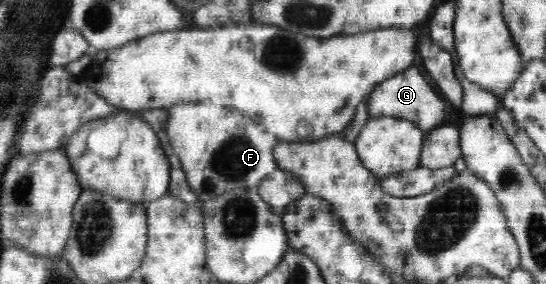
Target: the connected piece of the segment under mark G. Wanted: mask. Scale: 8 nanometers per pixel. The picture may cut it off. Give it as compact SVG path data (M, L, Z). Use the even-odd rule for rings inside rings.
M410 66L381 81L371 91L368 99L368 117L396 116L396 118L406 118L412 120L420 127L420 130L427 133L442 124L440 121L444 117L444 101L436 87L428 84L422 71Z

